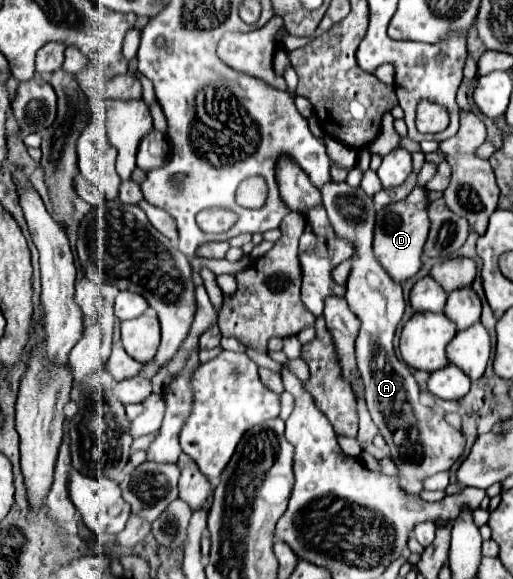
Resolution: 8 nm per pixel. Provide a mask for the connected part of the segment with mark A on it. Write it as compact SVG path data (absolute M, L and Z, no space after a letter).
M328 182L322 188L322 200L326 214L330 216L330 224L334 224L334 234L342 236L342 240L350 240L354 244L352 272L346 282L346 302L350 310L360 318L362 328L356 338L356 360L358 370L366 388L366 404L372 414L374 424L382 432L386 444L390 446L390 454L398 466L400 486L414 494L422 492L422 480L436 474L448 472L452 464L462 456L466 438L462 432L452 428L442 416L436 416L432 410L424 408L418 402L420 388L406 364L402 364L394 354L394 332L404 314L404 296L402 286L386 274L386 270L378 264L378 258L372 250L374 238L374 200L364 194L362 188L352 188L346 182Z

